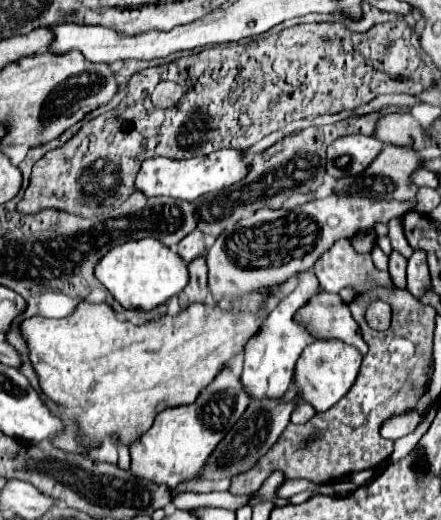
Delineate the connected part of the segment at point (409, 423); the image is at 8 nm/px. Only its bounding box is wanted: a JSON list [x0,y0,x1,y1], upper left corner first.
[380,409,421,441]

